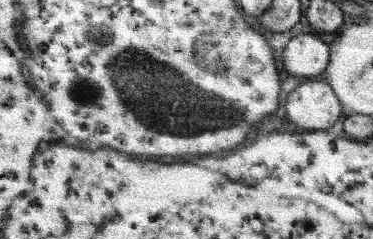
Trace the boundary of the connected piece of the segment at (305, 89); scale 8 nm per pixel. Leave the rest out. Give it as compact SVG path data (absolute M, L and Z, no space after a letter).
M306 82L286 92L283 105L288 120L306 130L326 130L340 116L340 104L329 84Z

